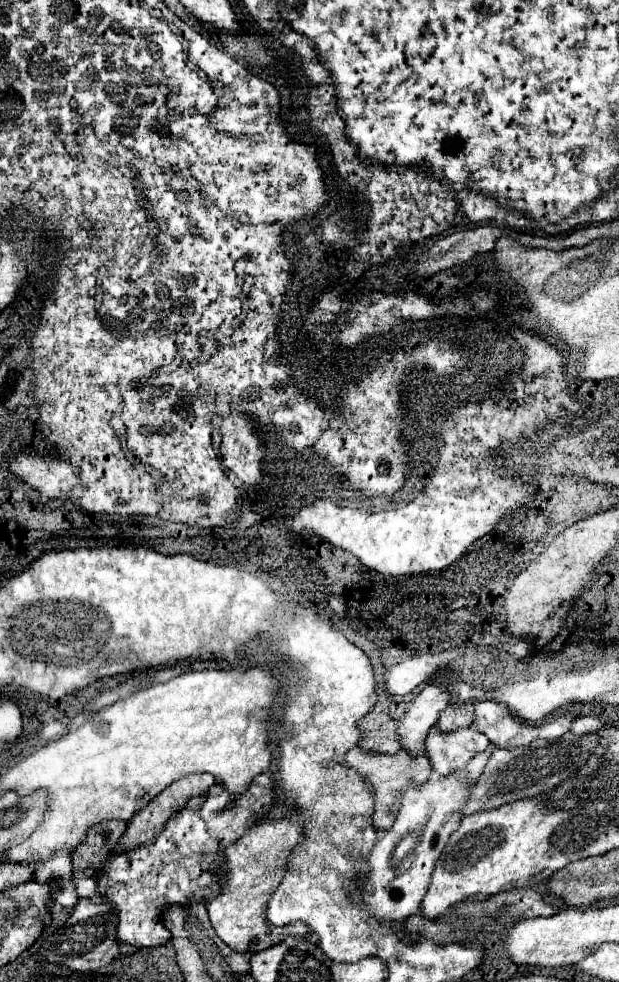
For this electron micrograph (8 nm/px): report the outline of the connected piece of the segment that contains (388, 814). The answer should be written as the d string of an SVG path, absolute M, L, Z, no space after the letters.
M352 748L352 750L348 750L348 754L344 754L342 766L356 770L364 778L364 782L368 782L374 788L376 798L374 798L372 826L374 826L374 830L384 830L384 832L392 828L396 814L400 810L400 802L404 798L404 792L410 786L424 784L428 780L428 774L432 774L432 766L426 756L416 756L412 760L404 750L400 750L396 754L374 754L374 752L362 752L358 748Z

